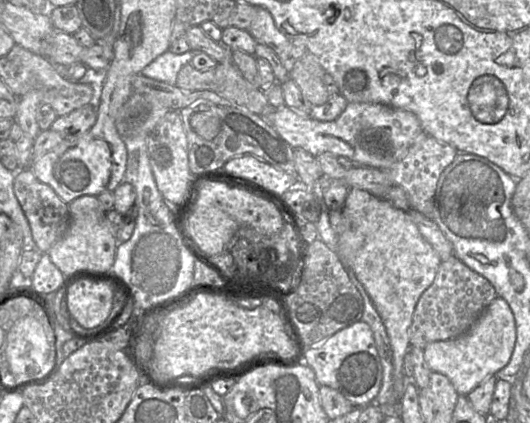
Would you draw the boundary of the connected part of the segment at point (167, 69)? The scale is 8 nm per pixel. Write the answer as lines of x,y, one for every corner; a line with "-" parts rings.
192,50
181,54
167,51
157,57
141,72
142,75
170,85
175,85
179,71
189,64
195,53

